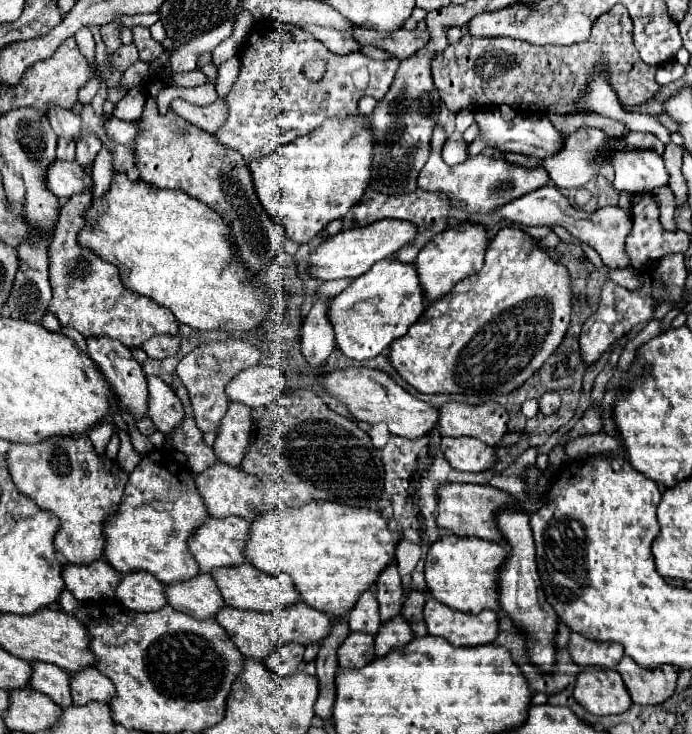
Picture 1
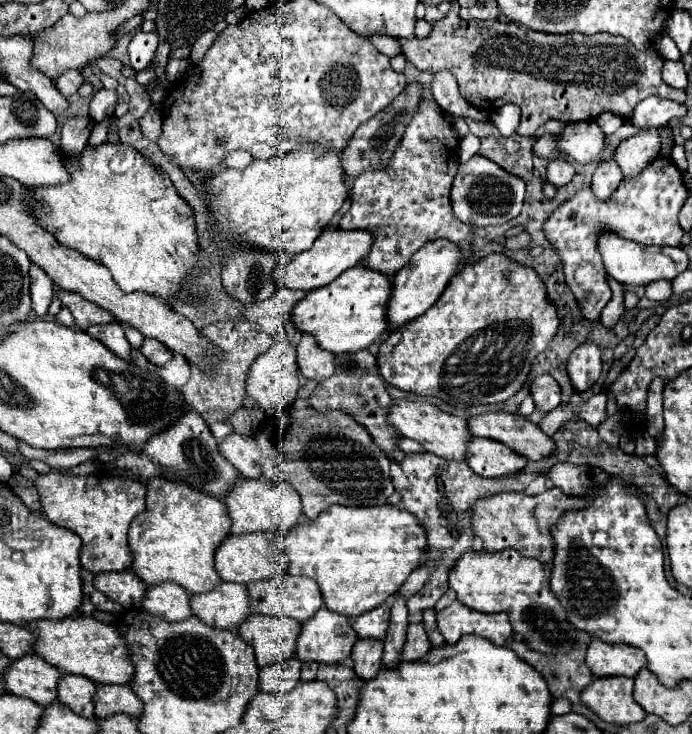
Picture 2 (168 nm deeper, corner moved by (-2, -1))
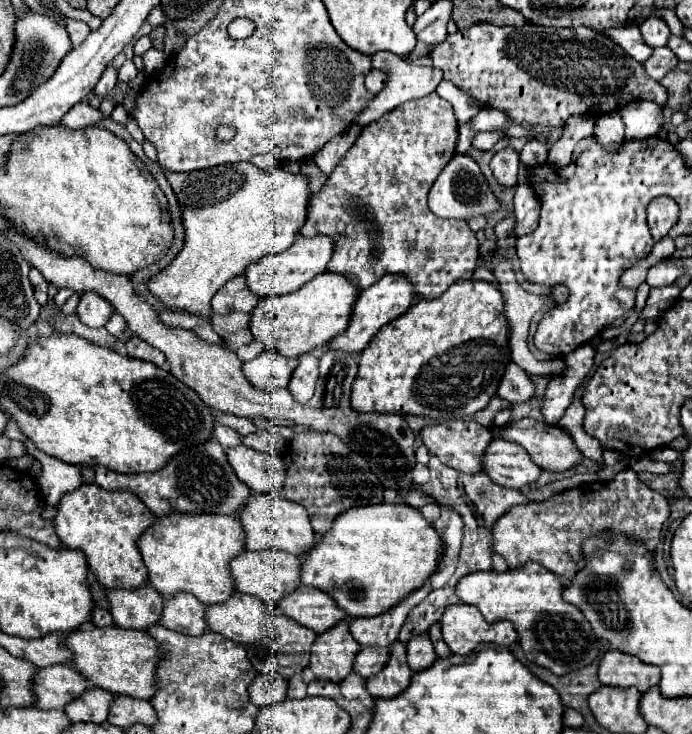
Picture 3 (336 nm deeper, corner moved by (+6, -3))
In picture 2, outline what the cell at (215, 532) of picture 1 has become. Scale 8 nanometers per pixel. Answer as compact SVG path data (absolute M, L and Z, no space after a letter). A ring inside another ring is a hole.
M248 533L248 535L230 535L216 551L216 571L220 573L222 581L232 583L254 583L272 577L286 577L288 575L288 557L280 555L280 549L274 547L272 537L268 533Z

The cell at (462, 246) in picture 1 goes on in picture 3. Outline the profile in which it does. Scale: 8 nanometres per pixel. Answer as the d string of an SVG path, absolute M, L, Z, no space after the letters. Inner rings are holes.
M388 273L384 275L376 285L364 289L354 305L354 311L352 311L352 321L344 333L344 337L336 337L336 341L332 341L330 349L344 349L344 351L350 351L350 353L360 353L370 341L372 337L388 323L392 323L394 319L398 319L400 315L404 315L416 301L416 291L414 291L414 283L404 277L402 273Z

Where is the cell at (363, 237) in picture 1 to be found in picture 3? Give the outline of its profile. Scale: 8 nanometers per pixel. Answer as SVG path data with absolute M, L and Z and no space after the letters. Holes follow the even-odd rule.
M298 237L296 245L286 249L284 253L272 253L268 257L262 257L262 261L248 265L244 271L248 289L260 297L270 297L270 295L286 295L294 293L300 287L304 287L308 281L312 281L316 275L326 273L326 265L330 263L334 255L334 241L332 237Z

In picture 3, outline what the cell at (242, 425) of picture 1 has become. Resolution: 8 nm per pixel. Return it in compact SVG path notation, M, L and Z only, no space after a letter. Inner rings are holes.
M228 447L226 457L236 477L252 491L278 493L284 483L284 463L280 457L264 455L250 447Z

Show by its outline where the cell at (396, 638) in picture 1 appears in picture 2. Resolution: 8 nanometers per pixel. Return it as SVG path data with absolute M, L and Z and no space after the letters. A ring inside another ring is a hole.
M422 623L418 625L410 625L408 627L408 639L402 651L402 661L412 661L412 659L420 659L420 655L426 655L432 649L428 635L422 627Z

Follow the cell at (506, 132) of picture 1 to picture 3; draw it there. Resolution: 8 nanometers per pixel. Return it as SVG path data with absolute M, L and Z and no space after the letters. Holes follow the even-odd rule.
M634 101L622 109L622 115L628 115L624 117L628 133L624 141L642 141L662 127L662 109L650 101Z

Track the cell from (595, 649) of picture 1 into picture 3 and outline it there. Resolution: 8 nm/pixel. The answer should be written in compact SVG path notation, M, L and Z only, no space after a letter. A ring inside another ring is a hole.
M606 651L598 665L598 679L604 685L636 687L642 693L658 683L658 669L650 663L640 661L634 655L620 651Z

